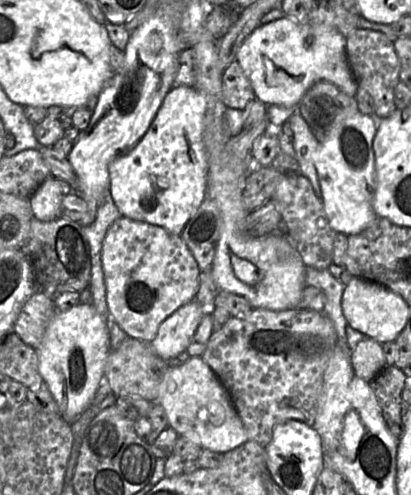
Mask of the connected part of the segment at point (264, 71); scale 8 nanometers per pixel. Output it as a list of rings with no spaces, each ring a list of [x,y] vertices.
[[[286,16],[274,20],[268,24],[260,25],[256,27],[249,36],[245,39],[239,50],[236,54],[235,59],[242,69],[244,70],[245,75],[248,77],[248,79],[251,82],[251,85],[254,90],[255,98],[266,104],[269,105],[277,105],[277,106],[283,106],[283,107],[297,107],[303,98],[304,94],[311,88],[315,83],[318,81],[329,81],[332,84],[336,85],[341,91],[343,91],[345,94],[349,96],[356,96],[357,89],[359,87],[358,83],[354,79],[354,76],[352,74],[350,65],[347,60],[346,56],[346,38],[334,27],[330,25],[312,25],[310,23],[308,24],[301,24],[295,20],[292,20]]]

